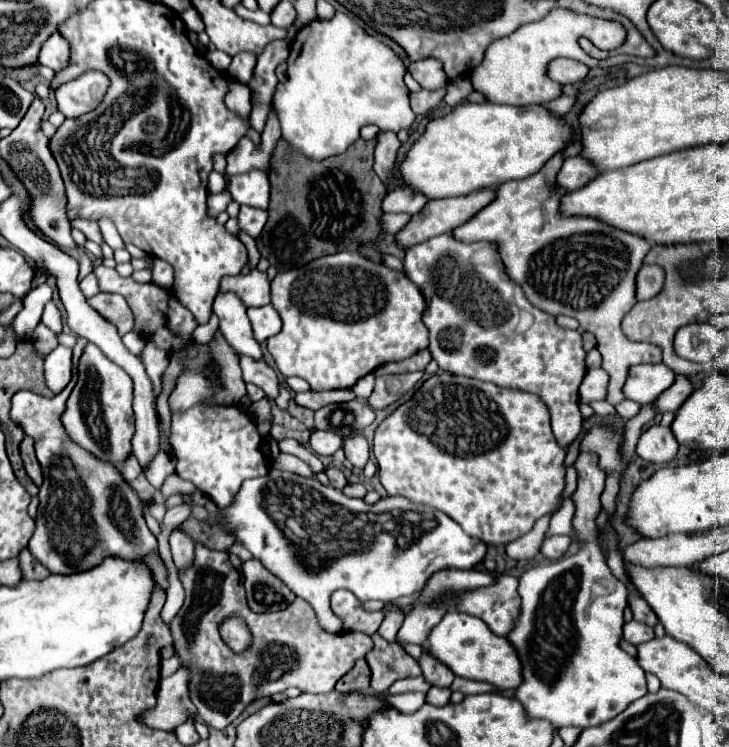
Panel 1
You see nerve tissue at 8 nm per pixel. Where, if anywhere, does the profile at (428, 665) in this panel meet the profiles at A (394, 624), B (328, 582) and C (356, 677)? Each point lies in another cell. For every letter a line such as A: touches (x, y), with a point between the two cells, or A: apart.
A: apart
B: apart
C: apart

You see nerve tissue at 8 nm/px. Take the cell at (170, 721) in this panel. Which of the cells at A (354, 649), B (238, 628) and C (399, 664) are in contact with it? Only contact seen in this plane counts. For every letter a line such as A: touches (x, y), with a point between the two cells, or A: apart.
A: touches (189, 690)
B: apart
C: apart

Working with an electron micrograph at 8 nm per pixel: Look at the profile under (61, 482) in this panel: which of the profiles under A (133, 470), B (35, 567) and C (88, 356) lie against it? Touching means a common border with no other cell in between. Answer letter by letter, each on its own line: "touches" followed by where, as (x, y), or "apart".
A: touches (122, 475)
B: touches (38, 560)
C: touches (77, 443)

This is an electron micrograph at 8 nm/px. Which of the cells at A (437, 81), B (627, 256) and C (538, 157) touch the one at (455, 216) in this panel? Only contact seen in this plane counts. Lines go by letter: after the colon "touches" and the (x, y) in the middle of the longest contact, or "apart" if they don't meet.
A: apart
B: touches (475, 213)
C: touches (462, 195)

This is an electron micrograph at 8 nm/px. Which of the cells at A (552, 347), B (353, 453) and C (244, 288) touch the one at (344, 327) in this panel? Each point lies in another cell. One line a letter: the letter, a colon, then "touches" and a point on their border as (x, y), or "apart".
A: touches (426, 306)
B: apart
C: touches (269, 292)

